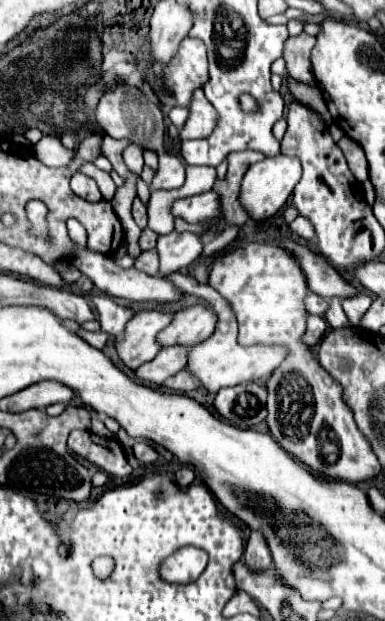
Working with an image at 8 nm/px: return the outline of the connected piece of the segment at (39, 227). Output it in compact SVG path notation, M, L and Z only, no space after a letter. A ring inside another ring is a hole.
M31 200L25 206L27 218L31 222L31 232L37 238L49 240L49 226L47 226L47 206L41 200Z

